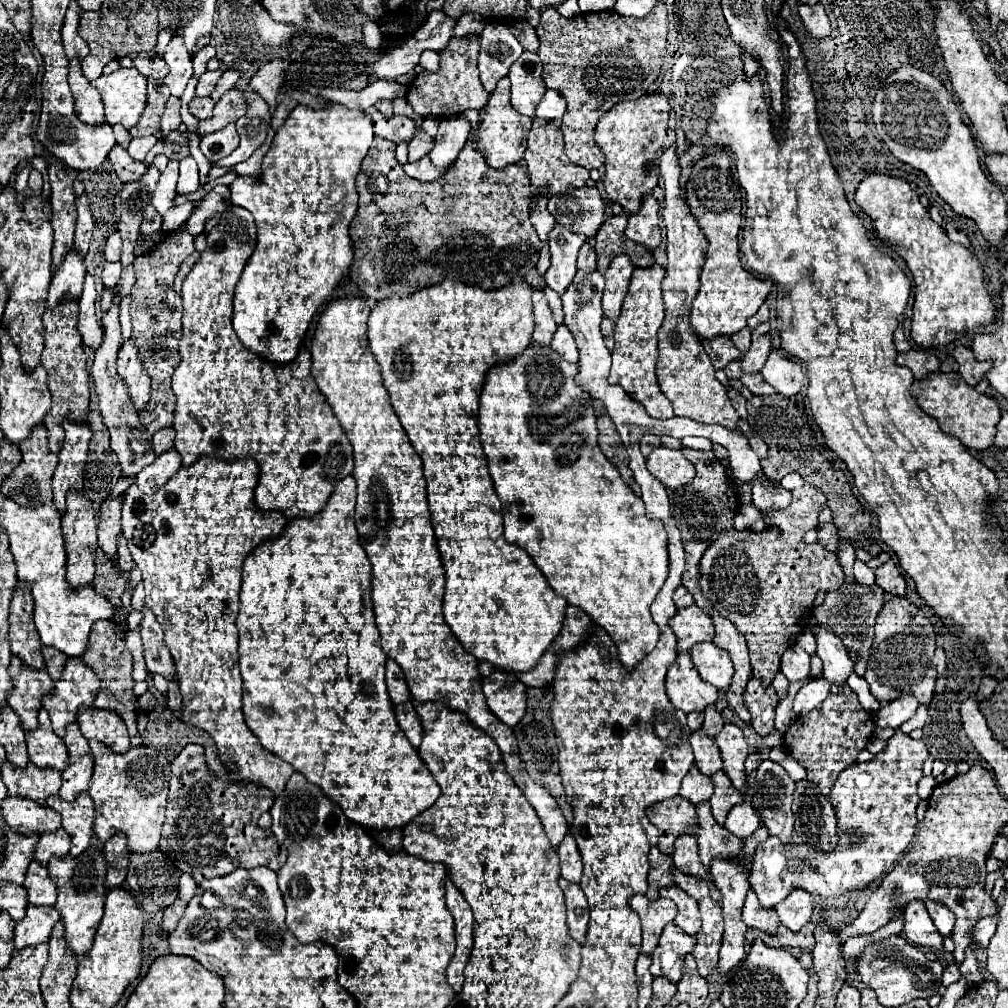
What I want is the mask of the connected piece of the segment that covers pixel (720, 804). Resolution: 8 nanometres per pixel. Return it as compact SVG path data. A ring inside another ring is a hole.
M724 772L714 774L712 776L712 784L714 784L714 794L710 798L712 816L716 818L718 824L724 824L730 808L742 802L742 794L738 790L734 790L730 778L726 778Z

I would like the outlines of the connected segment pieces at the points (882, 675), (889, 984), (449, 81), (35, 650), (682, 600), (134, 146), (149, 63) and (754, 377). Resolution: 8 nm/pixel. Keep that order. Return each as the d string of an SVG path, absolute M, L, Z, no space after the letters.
M892 598L884 604L884 608L878 612L876 618L876 632L874 632L874 642L870 648L870 658L868 658L868 668L864 674L864 680L870 686L872 696L878 702L892 702L898 698L914 696L920 704L930 706L932 696L934 696L934 686L936 686L936 670L932 666L932 656L934 656L934 628L930 624L916 624L916 608L912 602L906 598Z
M900 936L870 944L864 950L862 958L858 958L858 974L860 980L878 994L878 1002L882 1006L898 1006L914 998L930 998L938 994L938 988L942 984L940 960L926 960L924 952L918 946Z
M452 38L448 46L440 52L440 68L438 72L420 72L410 84L408 84L408 94L406 100L408 104L420 114L420 116L438 116L438 118L448 118L454 114L462 114L464 110L476 108L480 110L488 102L488 92L480 84L480 74L476 66L478 58L478 40L468 40L468 38Z
M30 592L14 594L10 604L10 646L12 654L18 656L28 668L42 670L42 644L38 642L38 632L34 628L34 602L30 602Z
M680 586L676 592L674 592L674 602L678 608L686 608L690 604L694 604L694 596L686 590L686 586Z
M155 135L146 137L134 137L130 142L130 156L134 160L144 161L149 150L156 144L158 138Z
M140 52L134 58L134 68L146 76L146 78L166 78L168 66L160 54L150 54L150 52Z
M742 374L740 380L756 396L770 396L770 394L774 394L774 388L762 378L762 374Z

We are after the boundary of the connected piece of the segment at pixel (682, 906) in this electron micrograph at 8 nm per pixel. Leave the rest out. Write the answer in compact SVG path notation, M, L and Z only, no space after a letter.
M678 886L662 888L660 896L662 898L670 898L678 906L678 916L674 918L674 924L680 926L686 934L696 936L700 926L702 926L700 912L698 912L698 902L692 896L688 896L684 890L680 890Z

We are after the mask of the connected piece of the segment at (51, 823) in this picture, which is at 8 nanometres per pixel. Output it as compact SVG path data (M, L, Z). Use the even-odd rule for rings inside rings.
M6 798L2 802L2 816L16 834L46 834L60 828L60 816L28 798Z

